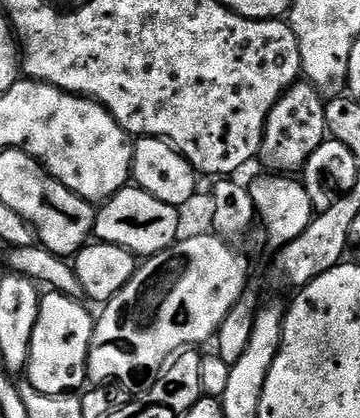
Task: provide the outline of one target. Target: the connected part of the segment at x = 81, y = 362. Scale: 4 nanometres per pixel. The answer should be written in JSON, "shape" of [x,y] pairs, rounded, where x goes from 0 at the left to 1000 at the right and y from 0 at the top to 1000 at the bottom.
{"shape":[[[147,691],[114,708],[100,787],[89,787],[83,871],[72,876],[67,897],[117,943],[158,947],[217,940],[242,923],[239,866],[267,763],[258,751],[250,756],[236,730],[236,722]]]}

